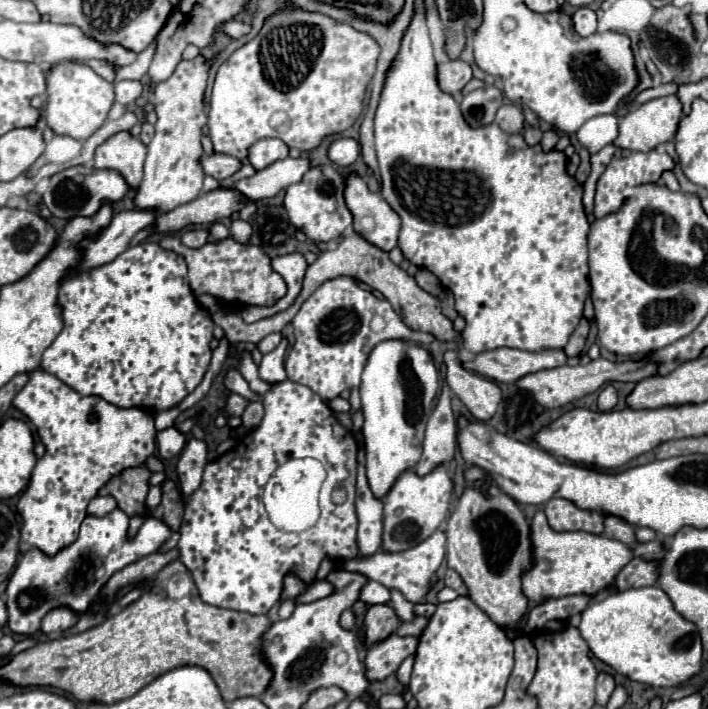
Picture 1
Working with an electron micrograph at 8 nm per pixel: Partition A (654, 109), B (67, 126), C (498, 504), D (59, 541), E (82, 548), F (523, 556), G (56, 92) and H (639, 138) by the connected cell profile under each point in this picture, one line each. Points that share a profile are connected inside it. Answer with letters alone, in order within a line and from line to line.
A H
B G
C F
D
E

